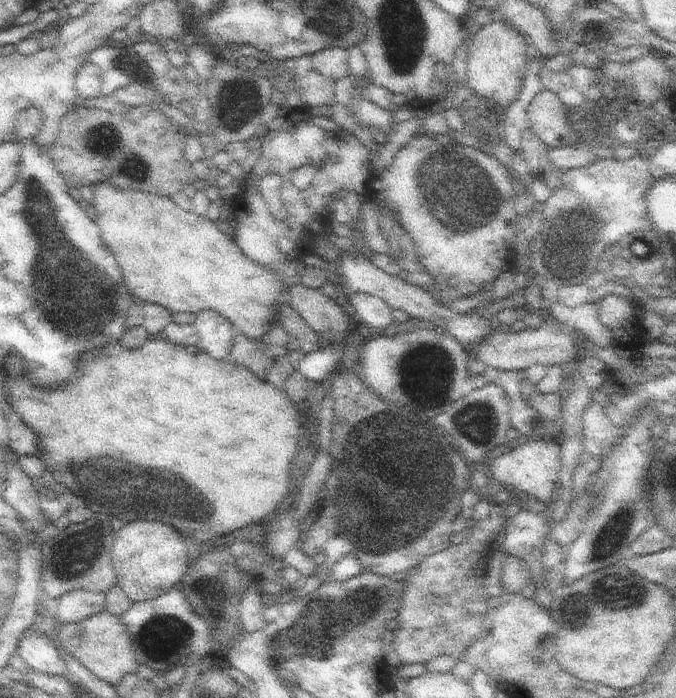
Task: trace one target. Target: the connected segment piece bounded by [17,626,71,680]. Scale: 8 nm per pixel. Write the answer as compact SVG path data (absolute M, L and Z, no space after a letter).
M33 626L19 640L17 656L23 662L27 662L31 670L71 680L71 672L69 672L65 660L61 658L57 646L49 638L45 638L43 634L35 632Z

